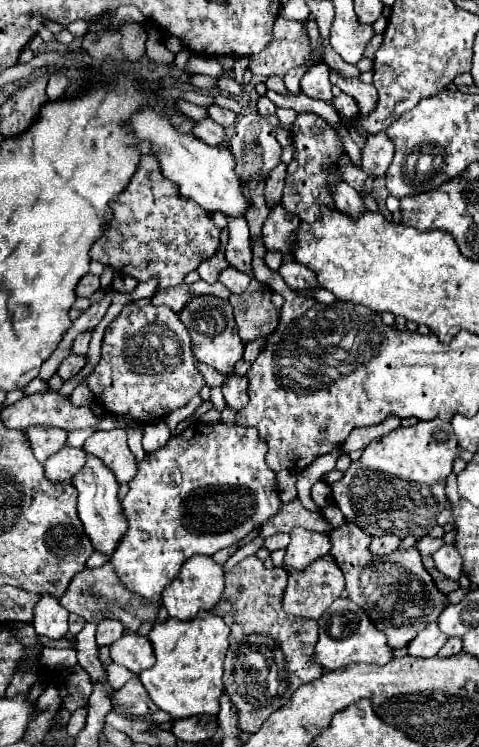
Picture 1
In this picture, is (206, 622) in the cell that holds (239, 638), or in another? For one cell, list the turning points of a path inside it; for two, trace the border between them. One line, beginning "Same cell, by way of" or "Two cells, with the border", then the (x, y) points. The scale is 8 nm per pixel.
Two cells, with the border (211, 611), (215, 616), (223, 618), (225, 624), (230, 628), (229, 649), (224, 661), (224, 676), (222, 679), (224, 691)

